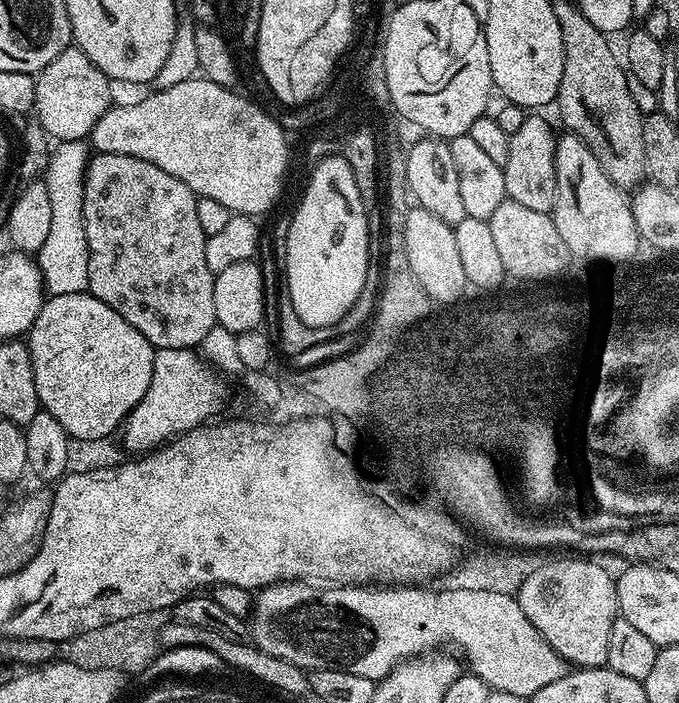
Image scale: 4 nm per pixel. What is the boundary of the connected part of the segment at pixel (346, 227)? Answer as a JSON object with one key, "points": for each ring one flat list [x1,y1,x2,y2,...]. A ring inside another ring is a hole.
{"points":[[343,155,326,156,314,168,308,189,288,224,288,237,284,240,284,272,288,275,286,289,296,313,306,326,320,328,339,325,339,320,347,317,363,288,368,267,368,244,362,240,362,227,368,223,368,215,350,162]]}

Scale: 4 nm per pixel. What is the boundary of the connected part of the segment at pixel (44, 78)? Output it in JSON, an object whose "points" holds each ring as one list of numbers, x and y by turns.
{"points":[[69,46,47,64,36,76,34,90,35,119,40,121,53,141,84,140,91,137,92,127,114,104,114,88,108,77,82,54,82,50]]}

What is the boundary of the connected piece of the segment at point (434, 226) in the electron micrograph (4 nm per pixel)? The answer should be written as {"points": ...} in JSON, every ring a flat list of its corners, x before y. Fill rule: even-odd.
{"points":[[419,206,407,213,405,222,408,224,408,252,411,252,411,261,415,265,417,282,437,305,454,303,469,283,466,270,462,270,458,246,454,243,453,225,442,222,442,218,436,218,430,210]]}

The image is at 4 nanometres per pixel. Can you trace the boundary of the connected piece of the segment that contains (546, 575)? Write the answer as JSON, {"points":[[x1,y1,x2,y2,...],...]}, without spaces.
{"points":[[568,556,565,560,548,560,545,564,537,563,526,582,518,593,518,599,522,606,522,614,534,622,538,634,558,650,563,660,577,669,603,668,608,663,608,651,610,650,610,629,621,615,619,598,616,593,617,577,608,573,600,564,595,564,595,559,584,558,579,560,576,556]]}

